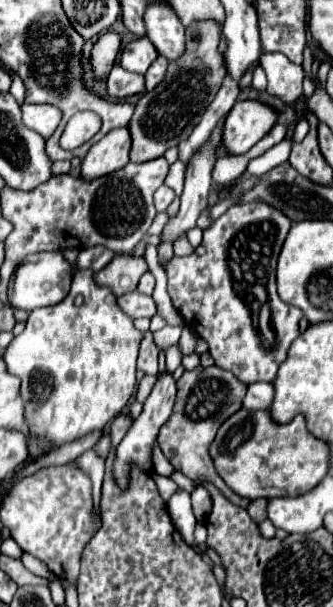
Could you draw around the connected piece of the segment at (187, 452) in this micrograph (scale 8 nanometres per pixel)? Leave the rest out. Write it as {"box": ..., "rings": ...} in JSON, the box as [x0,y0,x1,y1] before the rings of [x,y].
{"box":[157,365,251,507],"rings":[[[217,365],[195,367],[193,371],[185,371],[183,377],[177,381],[177,401],[175,401],[173,413],[163,423],[159,437],[157,437],[163,455],[171,461],[171,465],[177,471],[191,477],[193,481],[197,479],[211,481],[215,487],[219,487],[225,493],[225,497],[231,503],[239,507],[247,507],[251,501],[231,491],[227,483],[223,483],[223,479],[215,473],[209,447],[211,447],[211,441],[215,439],[215,433],[219,431],[219,425],[223,425],[227,417],[231,417],[243,407],[243,393],[247,393],[247,385],[243,385],[233,373],[227,373],[219,369]]]}

